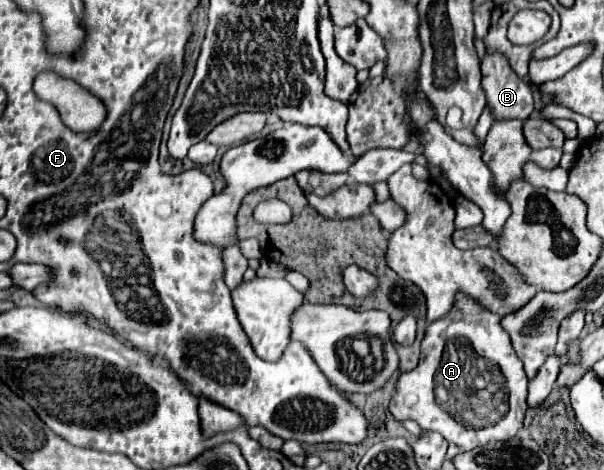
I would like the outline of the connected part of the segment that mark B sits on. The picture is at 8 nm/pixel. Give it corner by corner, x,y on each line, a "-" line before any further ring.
484,56
482,60
482,90
486,94
486,108
494,120
528,118
534,110
532,90
520,80
504,56

